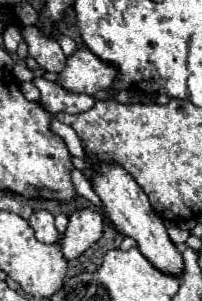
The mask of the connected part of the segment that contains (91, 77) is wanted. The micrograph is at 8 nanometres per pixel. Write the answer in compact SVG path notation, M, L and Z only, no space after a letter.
M81 49L67 57L67 65L61 73L57 73L57 83L71 93L87 93L95 95L113 83L117 77L117 69L101 63L89 49Z

